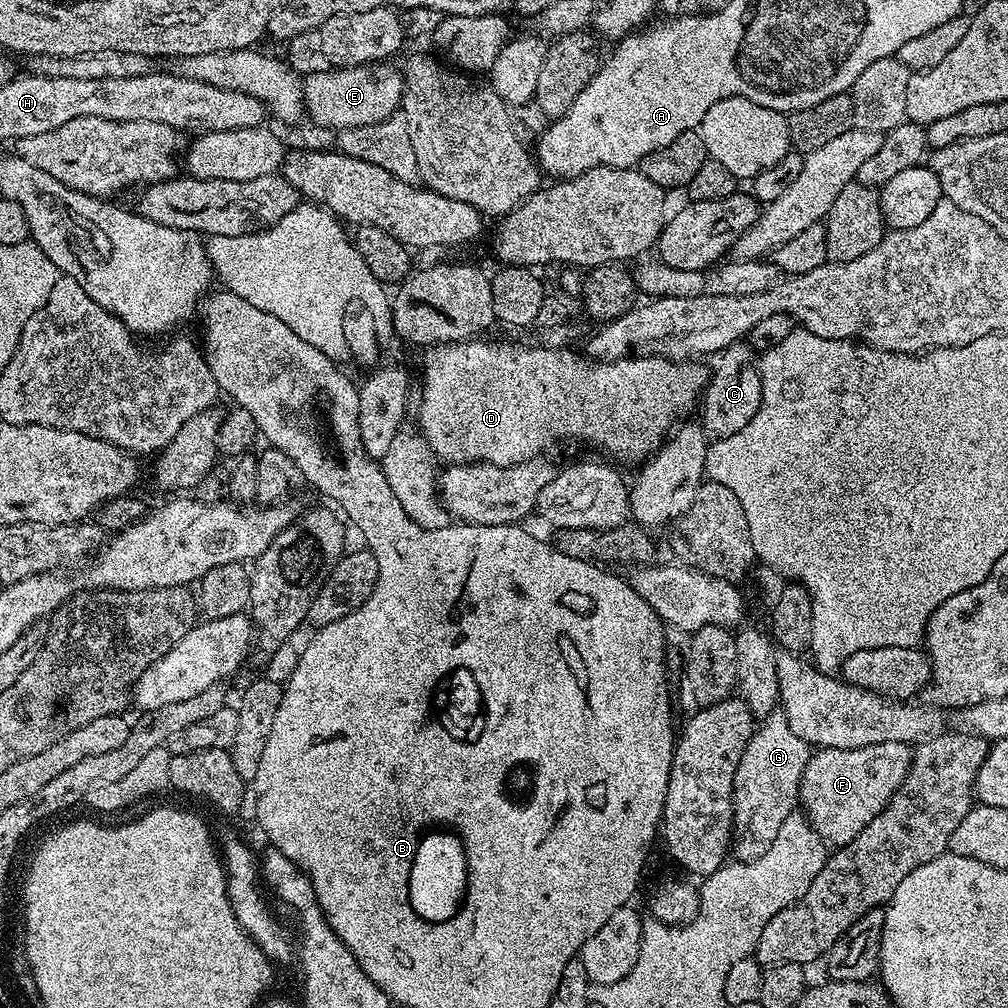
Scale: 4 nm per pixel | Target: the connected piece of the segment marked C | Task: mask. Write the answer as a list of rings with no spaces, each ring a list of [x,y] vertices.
[[[737,342],[726,346],[722,351],[715,353],[711,360],[712,368],[710,364],[706,387],[702,393],[704,410],[698,418],[704,426],[705,436],[709,441],[715,442],[740,432],[742,426],[746,426],[750,418],[754,418],[754,414],[760,409],[762,382],[757,357],[747,343]]]

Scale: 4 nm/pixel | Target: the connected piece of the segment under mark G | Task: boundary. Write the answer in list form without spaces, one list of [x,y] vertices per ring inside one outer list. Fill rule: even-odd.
[[[775,710],[759,721],[753,731],[750,742],[742,754],[742,762],[738,762],[738,770],[734,770],[734,786],[732,787],[732,838],[730,852],[736,860],[753,860],[770,848],[770,842],[778,836],[778,829],[788,816],[797,811],[800,799],[800,778],[806,768],[810,755],[810,745],[794,730],[790,730],[790,722],[786,722],[786,714]]]

